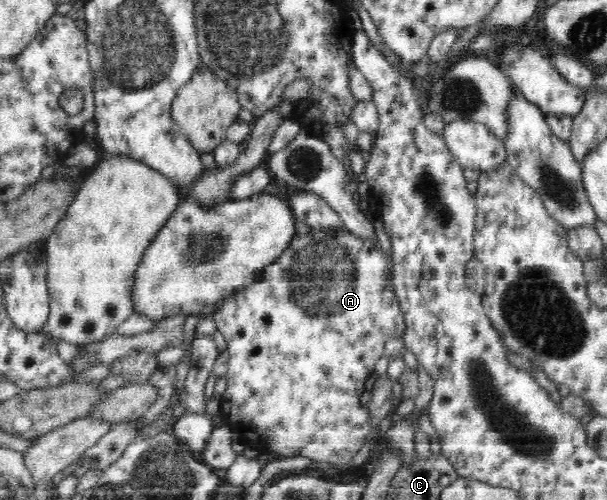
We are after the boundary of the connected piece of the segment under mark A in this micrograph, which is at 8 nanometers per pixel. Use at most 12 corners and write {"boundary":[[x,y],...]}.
{"boundary":[[298,235],[234,295],[224,423],[352,464],[405,319],[380,244]]}

